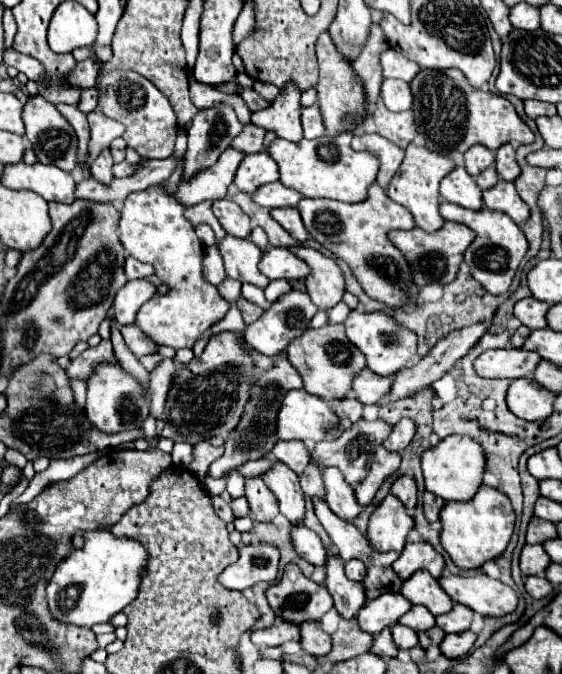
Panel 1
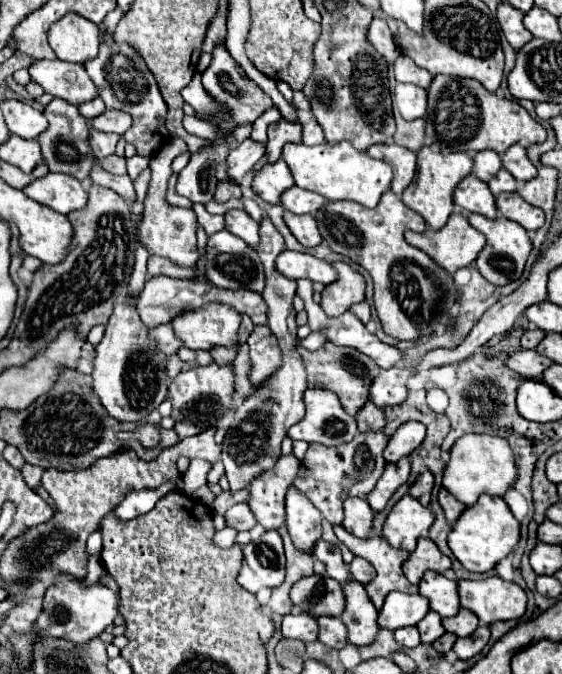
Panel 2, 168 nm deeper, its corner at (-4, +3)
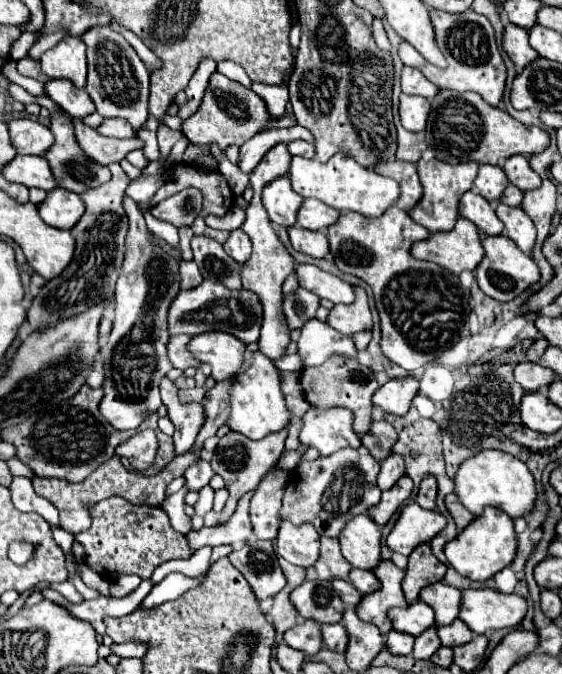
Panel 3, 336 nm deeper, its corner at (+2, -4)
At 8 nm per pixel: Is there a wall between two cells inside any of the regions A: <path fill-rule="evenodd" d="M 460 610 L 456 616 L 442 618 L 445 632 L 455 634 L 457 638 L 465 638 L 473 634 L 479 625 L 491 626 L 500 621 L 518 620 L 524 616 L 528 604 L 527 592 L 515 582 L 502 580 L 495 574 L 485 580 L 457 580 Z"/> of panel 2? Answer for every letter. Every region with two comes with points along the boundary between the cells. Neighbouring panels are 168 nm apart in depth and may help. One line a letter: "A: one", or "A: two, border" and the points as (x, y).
A: two, border (461, 607), (469, 609), (482, 623)

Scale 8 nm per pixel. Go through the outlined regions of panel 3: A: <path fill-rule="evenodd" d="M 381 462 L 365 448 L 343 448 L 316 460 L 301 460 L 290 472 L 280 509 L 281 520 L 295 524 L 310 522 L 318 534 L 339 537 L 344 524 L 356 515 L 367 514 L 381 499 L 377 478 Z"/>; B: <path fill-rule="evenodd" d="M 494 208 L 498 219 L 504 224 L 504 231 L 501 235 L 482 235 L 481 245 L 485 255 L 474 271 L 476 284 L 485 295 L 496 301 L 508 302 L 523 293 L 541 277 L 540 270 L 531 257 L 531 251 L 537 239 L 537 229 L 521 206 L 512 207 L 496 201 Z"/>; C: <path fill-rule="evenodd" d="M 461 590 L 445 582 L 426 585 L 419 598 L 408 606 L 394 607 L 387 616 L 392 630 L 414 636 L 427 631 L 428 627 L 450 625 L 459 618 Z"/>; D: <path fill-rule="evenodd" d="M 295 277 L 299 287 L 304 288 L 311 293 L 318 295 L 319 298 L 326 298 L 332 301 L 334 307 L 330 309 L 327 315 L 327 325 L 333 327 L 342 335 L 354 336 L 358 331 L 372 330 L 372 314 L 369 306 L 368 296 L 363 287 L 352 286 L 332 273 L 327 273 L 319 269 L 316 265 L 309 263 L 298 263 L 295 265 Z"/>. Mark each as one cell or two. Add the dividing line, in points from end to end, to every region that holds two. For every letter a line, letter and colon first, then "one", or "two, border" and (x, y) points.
A: one
B: two, border (503, 233), (516, 244), (530, 255)
C: two, border (418, 598), (423, 600), (433, 611), (435, 625)
D: two, border (353, 286), (353, 300), (349, 303), (335, 304)

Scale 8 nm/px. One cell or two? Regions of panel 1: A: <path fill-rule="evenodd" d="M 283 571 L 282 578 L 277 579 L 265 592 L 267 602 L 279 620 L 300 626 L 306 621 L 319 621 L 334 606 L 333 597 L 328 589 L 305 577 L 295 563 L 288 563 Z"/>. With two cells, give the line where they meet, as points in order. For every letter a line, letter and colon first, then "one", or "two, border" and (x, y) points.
A: one

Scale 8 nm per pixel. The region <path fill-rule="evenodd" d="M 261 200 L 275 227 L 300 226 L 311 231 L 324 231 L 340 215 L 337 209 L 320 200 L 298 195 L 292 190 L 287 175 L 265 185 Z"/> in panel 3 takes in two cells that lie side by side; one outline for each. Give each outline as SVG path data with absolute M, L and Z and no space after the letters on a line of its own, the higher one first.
M287 175L274 179L263 187L261 200L268 212L270 221L277 227L295 226L298 208L304 198L292 190Z
M304 198L298 208L295 226L311 231L324 231L329 225L338 220L340 212L326 203L313 198Z

